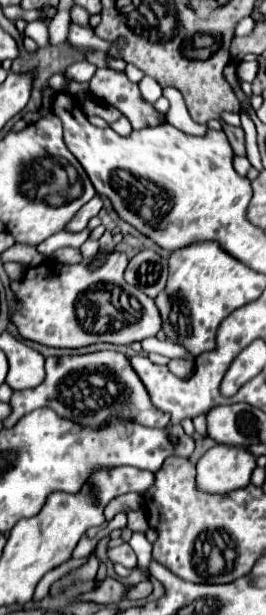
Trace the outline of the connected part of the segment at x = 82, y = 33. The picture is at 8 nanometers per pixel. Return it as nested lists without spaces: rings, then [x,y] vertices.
[[[71,21],[71,25],[69,25],[67,41],[73,43],[73,45],[85,45],[85,47],[93,47],[93,49],[99,49],[99,51],[107,51],[107,49],[109,49],[109,45],[107,45],[105,41],[101,41],[101,39],[95,37],[93,29],[81,27],[81,25],[73,23],[73,21]]]

